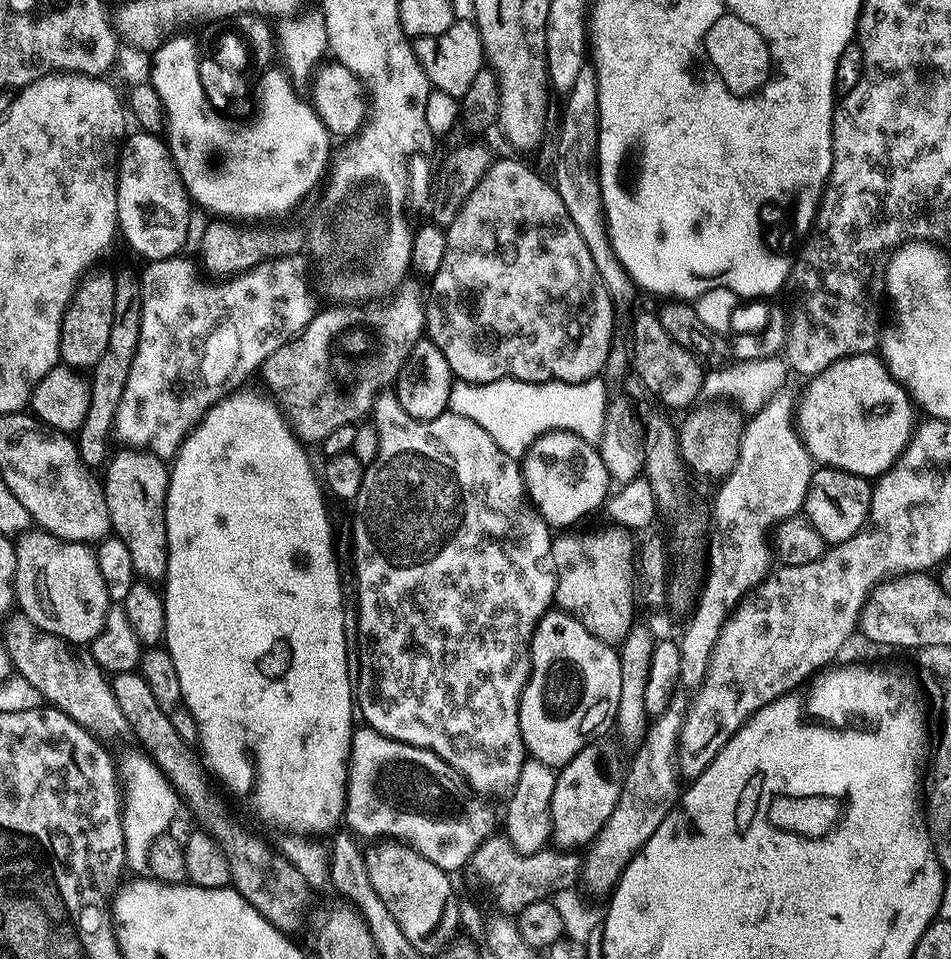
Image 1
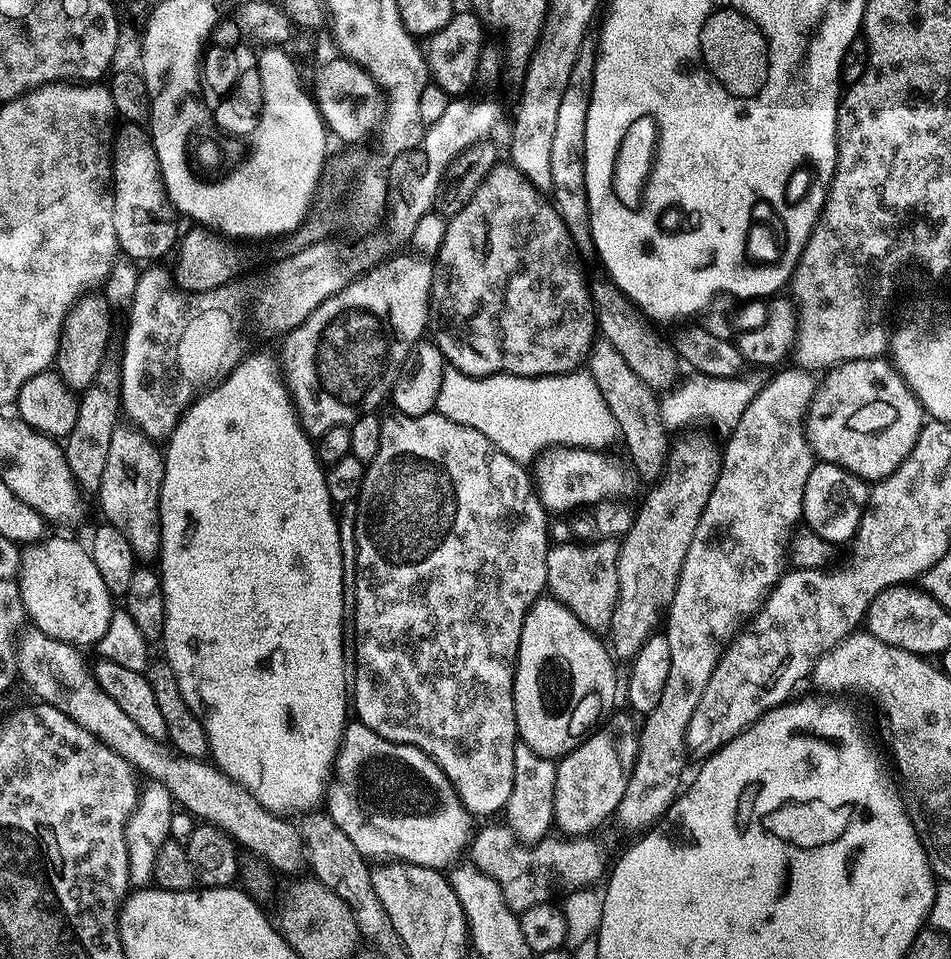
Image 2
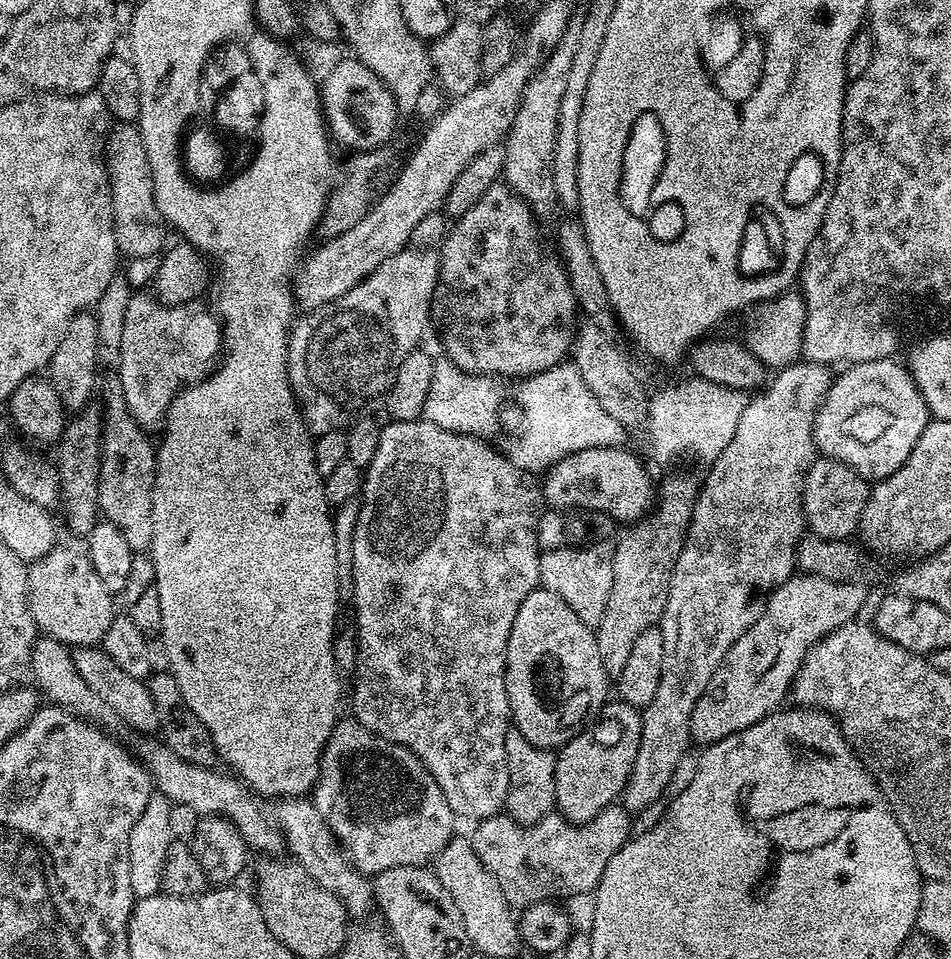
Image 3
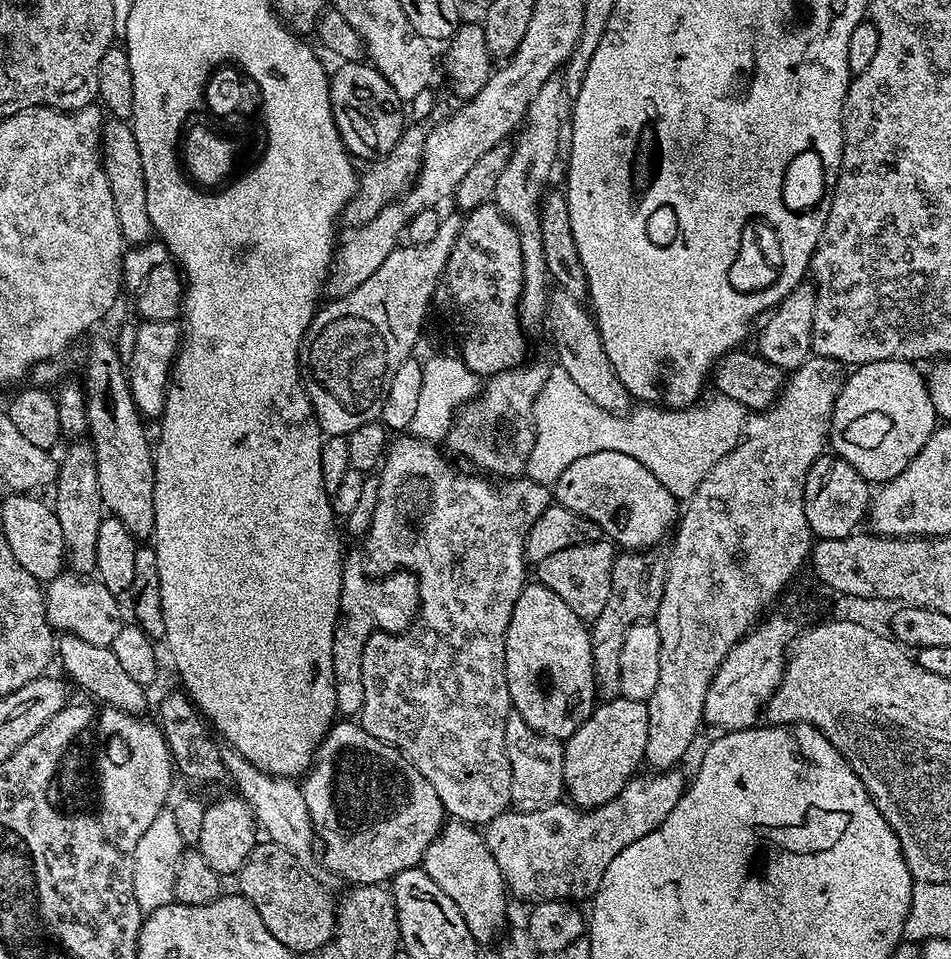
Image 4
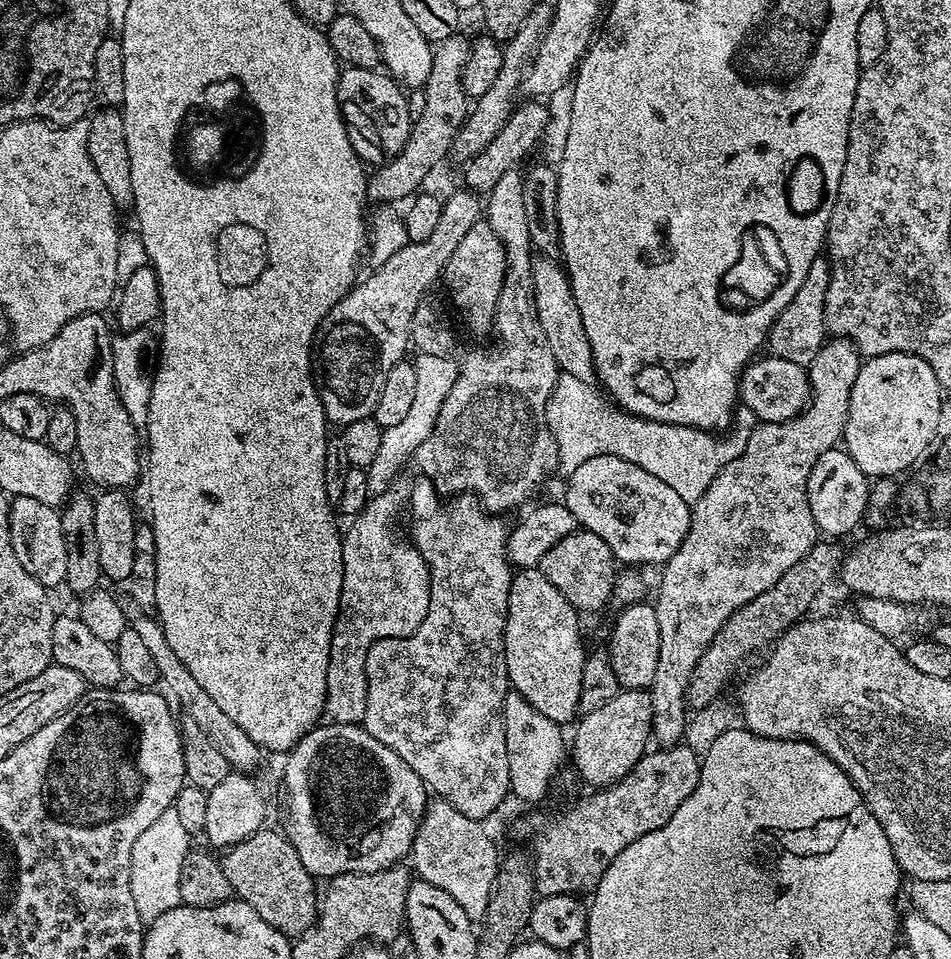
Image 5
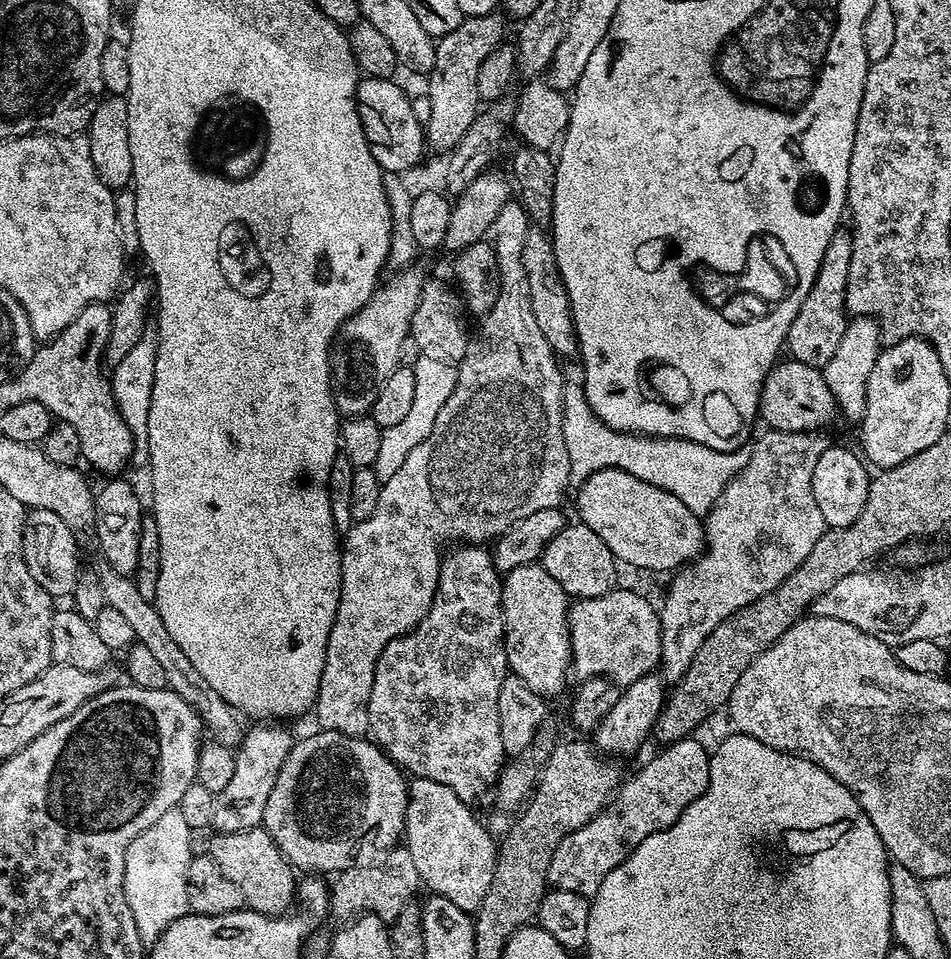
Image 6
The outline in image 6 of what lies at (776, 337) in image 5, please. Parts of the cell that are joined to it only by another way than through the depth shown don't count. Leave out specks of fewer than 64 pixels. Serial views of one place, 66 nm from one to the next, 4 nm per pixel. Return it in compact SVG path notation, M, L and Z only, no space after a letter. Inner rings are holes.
M838 230L830 238L830 246L826 246L826 254L822 254L822 266L818 266L818 274L814 278L814 286L810 286L810 294L806 294L798 314L794 314L794 322L790 322L786 352L791 359L806 362L806 366L814 366L822 370L826 362L834 358L834 350L838 350L838 342L842 342L842 334L849 322L844 299L851 261L851 231Z

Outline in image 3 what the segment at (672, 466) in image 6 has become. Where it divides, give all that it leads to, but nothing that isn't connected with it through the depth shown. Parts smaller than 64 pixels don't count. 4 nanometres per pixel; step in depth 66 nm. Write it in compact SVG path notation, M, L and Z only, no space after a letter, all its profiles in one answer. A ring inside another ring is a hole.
M571 363L529 376L516 392L516 404L524 415L524 444L520 440L506 448L508 459L524 472L547 473L553 464L575 452L591 448L614 448L625 443L626 429L602 406L590 392L582 374ZM691 378L677 388L664 388L660 397L653 399L650 404L650 429L652 428L652 452L660 460L676 460L687 452L692 452L696 460L714 462L730 446L730 438L738 430L738 418L742 418L742 410L746 410L749 397L743 392L718 386L709 380Z

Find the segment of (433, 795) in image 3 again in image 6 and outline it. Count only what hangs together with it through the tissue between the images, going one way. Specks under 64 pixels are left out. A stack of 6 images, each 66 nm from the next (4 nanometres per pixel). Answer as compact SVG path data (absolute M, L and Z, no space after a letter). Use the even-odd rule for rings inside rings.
M316 730L313 736L305 740L297 739L293 743L286 762L278 770L278 778L274 782L274 790L270 790L270 798L266 798L266 810L264 811L263 828L268 831L284 857L292 867L304 874L335 874L345 872L347 868L355 868L357 865L373 863L385 852L392 851L401 843L404 835L404 815L408 809L408 786L409 781L399 764L394 763L388 753L379 744L363 736L347 736L341 732L330 732L327 730Z

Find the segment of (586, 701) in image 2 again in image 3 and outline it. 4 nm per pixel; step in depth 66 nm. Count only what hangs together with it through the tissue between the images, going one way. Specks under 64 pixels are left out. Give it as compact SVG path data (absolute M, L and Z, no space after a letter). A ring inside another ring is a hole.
M537 586L518 610L518 618L515 619L508 643L506 682L515 731L523 734L534 746L549 750L559 749L573 740L576 733L585 727L589 719L588 711L591 708L603 709L610 700L610 677L602 662L602 654L598 654L595 631L583 624L578 614L574 614L574 610L570 610L570 606L566 606L566 602L562 602L556 592L543 586Z

